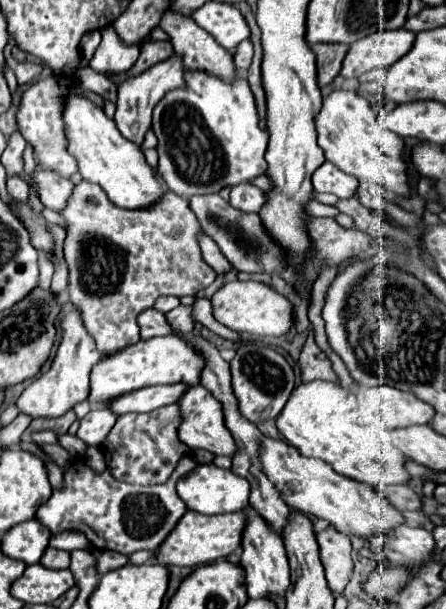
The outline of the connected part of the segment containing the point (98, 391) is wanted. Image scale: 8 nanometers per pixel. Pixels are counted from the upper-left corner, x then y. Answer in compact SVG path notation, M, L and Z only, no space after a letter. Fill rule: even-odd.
M153 337L147 341L137 341L127 349L109 353L93 367L91 391L87 401L91 405L107 405L121 395L133 393L149 385L167 385L177 381L183 381L187 385L197 385L201 369L203 369L203 359L191 347L187 347L187 343L179 337Z

